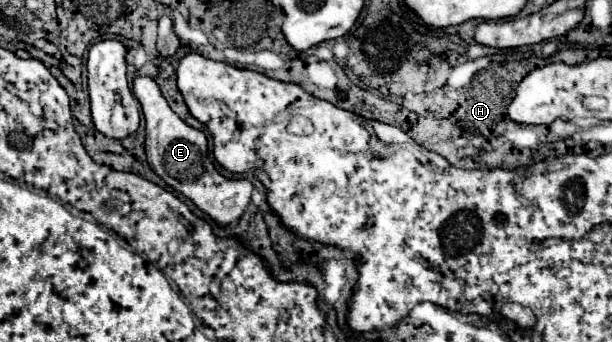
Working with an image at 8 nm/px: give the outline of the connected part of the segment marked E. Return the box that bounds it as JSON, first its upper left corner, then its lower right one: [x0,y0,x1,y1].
[132,76,252,224]

